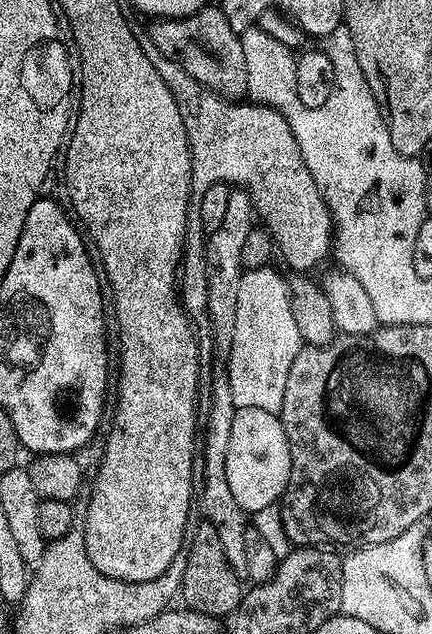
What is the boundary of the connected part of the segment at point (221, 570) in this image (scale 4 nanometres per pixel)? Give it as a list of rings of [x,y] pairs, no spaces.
[[[206,519],[200,522],[196,529],[194,526],[185,549],[187,562],[183,572],[182,600],[187,600],[184,601],[186,608],[196,609],[199,613],[234,614],[243,604],[245,585],[239,582],[242,581],[240,574],[235,572],[235,568],[225,557],[225,547],[221,547],[221,535],[217,535],[217,527],[213,527]]]

